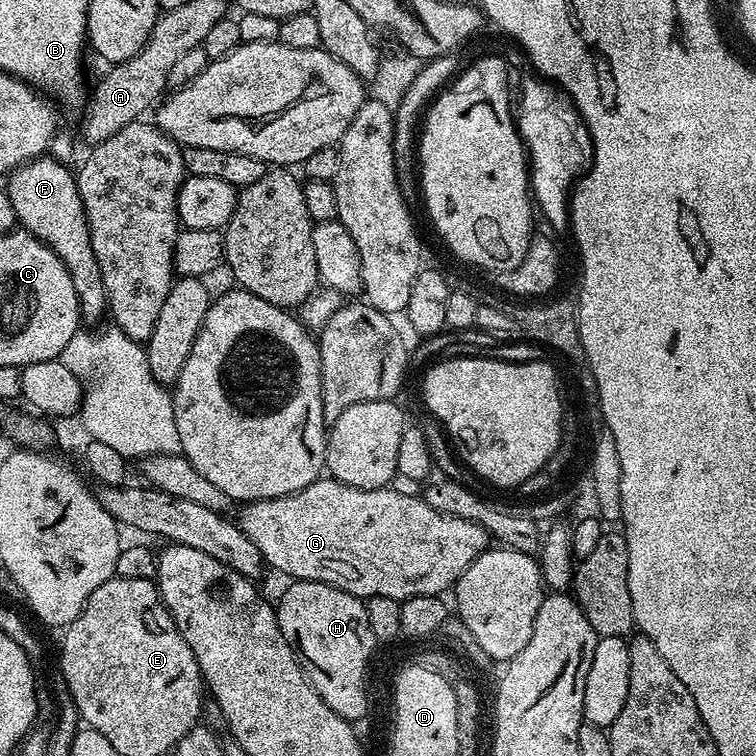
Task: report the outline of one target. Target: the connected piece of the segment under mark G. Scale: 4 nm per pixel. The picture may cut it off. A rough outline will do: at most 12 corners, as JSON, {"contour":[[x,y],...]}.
{"contour":[[331,478],[245,503],[265,565],[361,598],[440,596],[488,532]]}

